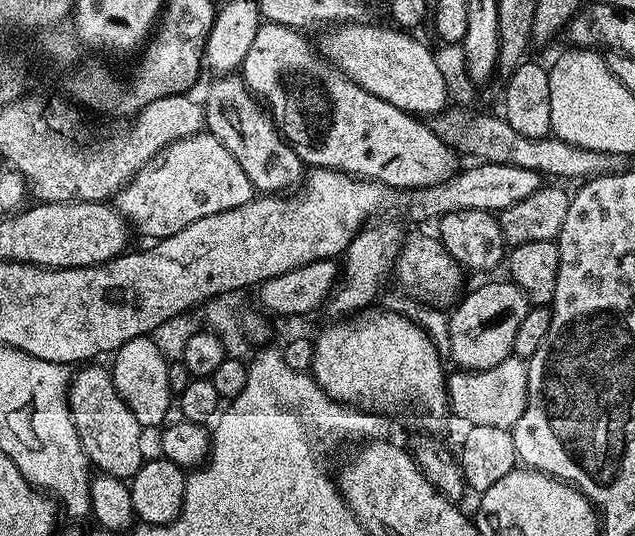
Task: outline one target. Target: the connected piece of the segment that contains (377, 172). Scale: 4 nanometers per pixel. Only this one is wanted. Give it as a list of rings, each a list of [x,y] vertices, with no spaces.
[[[262,23],[239,69],[249,91],[273,117],[273,124],[281,132],[281,137],[293,147],[295,154],[299,154],[302,162],[314,168],[345,172],[361,180],[374,180],[398,190],[434,188],[454,176],[459,168],[453,157],[456,156],[454,149],[443,143],[424,119],[399,110],[399,106],[391,106],[391,102],[383,102],[383,98],[377,98],[356,84],[350,76],[330,64],[314,45],[312,48],[305,36],[304,31],[296,28]]]

